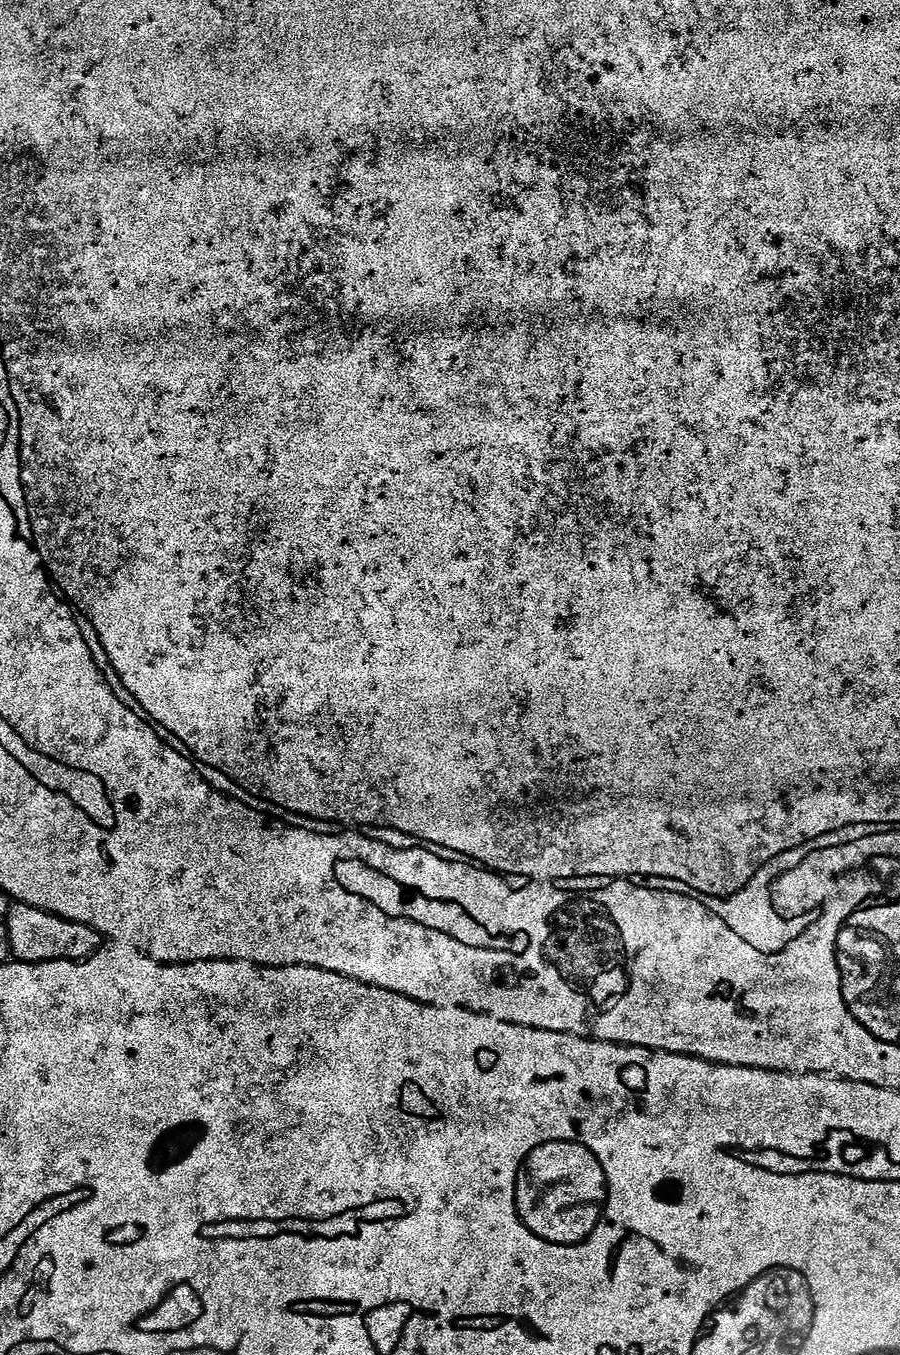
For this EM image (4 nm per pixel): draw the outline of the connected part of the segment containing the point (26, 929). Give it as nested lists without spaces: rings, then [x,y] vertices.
[[[13,903],[7,918],[12,955],[21,964],[41,964],[55,960],[88,960],[102,946],[100,933],[90,926],[70,922],[61,916],[38,910],[29,904]]]

